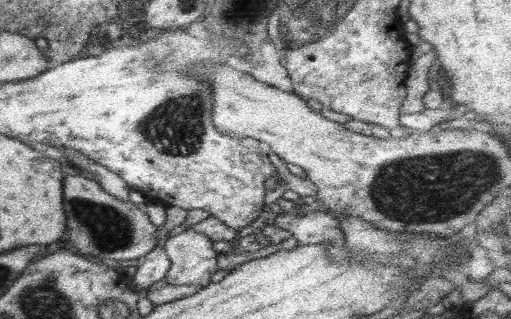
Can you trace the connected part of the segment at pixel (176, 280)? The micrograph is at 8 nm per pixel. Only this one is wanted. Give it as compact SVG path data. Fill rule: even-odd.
M192 228L169 236L164 251L171 261L165 275L170 285L198 285L205 288L220 271L216 260L220 253L212 248L213 241Z

